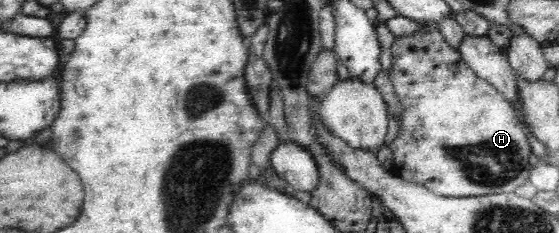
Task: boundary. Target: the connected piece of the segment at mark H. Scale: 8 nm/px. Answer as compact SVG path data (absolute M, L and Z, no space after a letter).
M417 19L411 34L395 37L387 76L397 100L397 136L388 145L393 154L393 171L406 184L423 186L442 198L470 198L507 194L527 180L532 144L520 124L516 109L490 82L482 79L447 42L438 23Z

